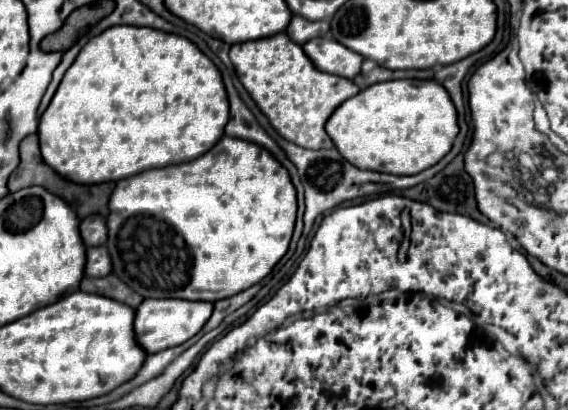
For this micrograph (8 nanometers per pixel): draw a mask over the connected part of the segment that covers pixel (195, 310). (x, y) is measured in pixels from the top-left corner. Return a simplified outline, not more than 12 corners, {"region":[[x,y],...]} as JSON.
{"region":[[145,299],[135,337],[147,353],[191,339],[209,301]]}

